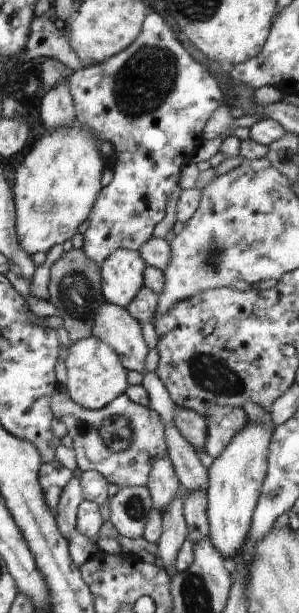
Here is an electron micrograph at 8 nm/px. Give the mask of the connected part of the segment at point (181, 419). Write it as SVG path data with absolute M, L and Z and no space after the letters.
M176 406L173 412L173 425L177 431L193 446L194 450L204 451L207 426L204 416L193 410Z

